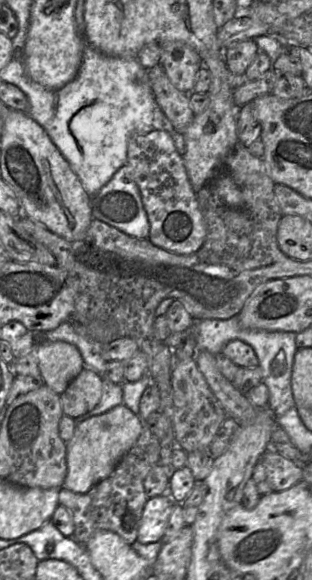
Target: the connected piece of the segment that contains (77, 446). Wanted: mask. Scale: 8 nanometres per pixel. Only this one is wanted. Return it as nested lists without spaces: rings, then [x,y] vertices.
[[[124,403],[109,411],[77,423],[73,437],[67,444],[67,474],[63,487],[75,493],[86,493],[107,478],[122,457],[136,443],[143,431],[143,420]]]

